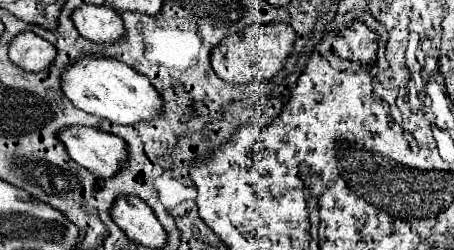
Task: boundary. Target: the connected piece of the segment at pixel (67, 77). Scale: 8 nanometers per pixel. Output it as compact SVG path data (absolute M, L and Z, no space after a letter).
M86 57L80 63L68 67L62 75L62 89L78 109L96 117L104 117L116 125L136 125L164 113L164 99L160 93L156 93L150 81L132 67L108 57Z

